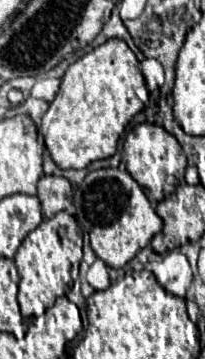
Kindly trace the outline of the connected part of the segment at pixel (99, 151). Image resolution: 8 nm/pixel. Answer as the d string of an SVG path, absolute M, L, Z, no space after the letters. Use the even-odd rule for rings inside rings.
M109 39L69 65L61 89L43 117L41 133L61 169L85 169L97 159L115 155L127 123L148 106L150 94L135 53L121 39Z

